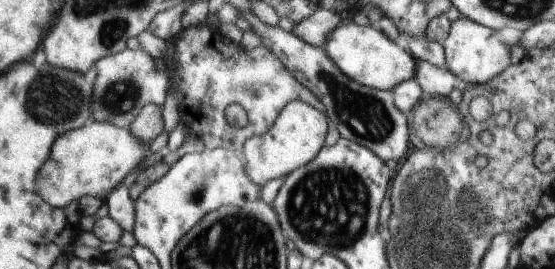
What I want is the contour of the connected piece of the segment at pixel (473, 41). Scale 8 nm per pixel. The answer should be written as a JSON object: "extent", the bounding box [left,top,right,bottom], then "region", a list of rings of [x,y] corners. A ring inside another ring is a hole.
{"extent":[443,16,510,84],"region":[[[460,16],[451,23],[448,36],[443,40],[443,49],[447,60],[446,68],[464,82],[486,84],[497,74],[510,66],[510,47],[498,39],[497,30],[482,23]]]}

